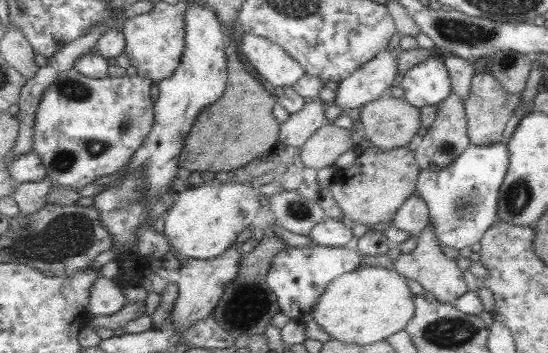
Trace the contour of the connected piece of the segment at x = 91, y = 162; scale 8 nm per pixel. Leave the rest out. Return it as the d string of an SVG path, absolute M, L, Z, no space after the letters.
M74 67L59 72L55 83L47 87L43 100L36 112L33 136L33 150L42 158L47 171L47 184L55 190L58 188L71 189L79 192L83 187L91 185L99 177L113 175L125 170L135 153L143 146L155 126L155 110L151 87L154 80L147 77L87 77Z

